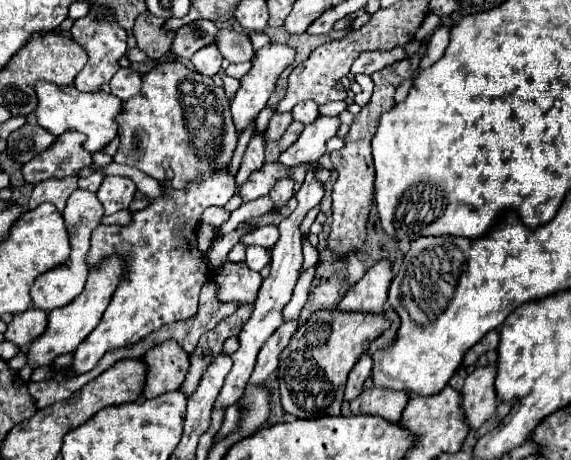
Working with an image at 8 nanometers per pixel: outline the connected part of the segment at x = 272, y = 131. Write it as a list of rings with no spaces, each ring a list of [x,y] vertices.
[[[274,112],[272,118],[270,118],[270,122],[268,122],[268,128],[264,132],[264,138],[266,140],[278,140],[284,134],[284,128],[288,128],[292,120],[294,120],[292,118],[292,112],[288,112],[288,114],[286,112],[284,114]]]

